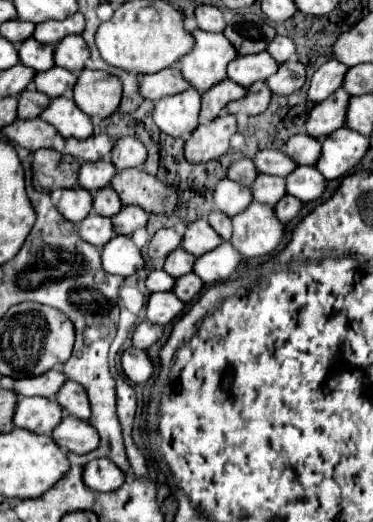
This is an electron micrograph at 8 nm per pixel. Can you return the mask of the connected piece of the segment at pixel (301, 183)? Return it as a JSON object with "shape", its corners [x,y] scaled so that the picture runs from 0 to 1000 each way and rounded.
{"shape":[[[794,320],[767,339],[767,358],[804,385],[842,385],[869,370],[874,343],[842,320]]]}

